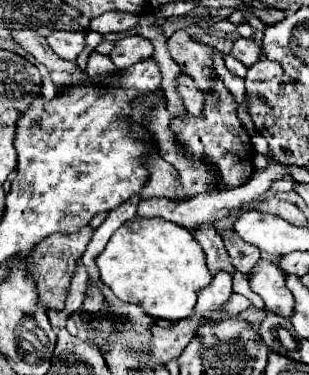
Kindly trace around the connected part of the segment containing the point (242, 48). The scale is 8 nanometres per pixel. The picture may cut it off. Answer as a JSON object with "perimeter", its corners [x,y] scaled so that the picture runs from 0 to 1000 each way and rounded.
{"perimeter":[[[770,101],[744,144],[790,176],[816,176],[822,165],[841,160],[841,117],[822,101]]]}

